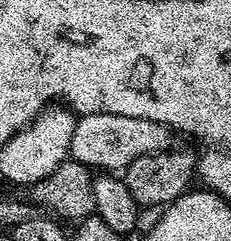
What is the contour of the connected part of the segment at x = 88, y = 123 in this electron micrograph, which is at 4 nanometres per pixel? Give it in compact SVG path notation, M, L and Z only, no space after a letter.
M92 113L75 122L69 158L91 169L105 169L110 173L122 173L136 157L165 151L171 146L171 128L156 121L144 121L140 117L124 117L116 113Z

